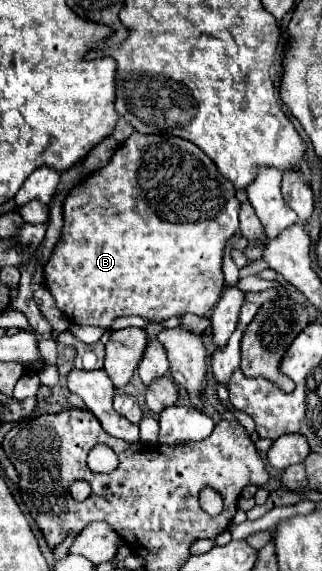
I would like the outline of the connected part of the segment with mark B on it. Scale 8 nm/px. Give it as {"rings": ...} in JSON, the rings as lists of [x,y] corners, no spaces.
{"rings":[[[135,132],[115,150],[113,158],[103,168],[99,168],[97,172],[93,172],[87,178],[83,178],[67,194],[67,198],[63,202],[63,230],[61,230],[61,238],[55,244],[53,252],[51,252],[49,262],[43,266],[43,274],[47,278],[47,290],[55,298],[57,308],[71,322],[99,326],[103,330],[111,330],[113,320],[121,318],[121,316],[143,316],[143,318],[147,318],[151,322],[161,322],[161,320],[173,318],[177,314],[205,316],[217,304],[217,300],[221,298],[223,286],[225,286],[223,272],[221,272],[221,258],[223,258],[225,242],[239,230],[237,212],[239,212],[239,200],[235,198],[233,184],[225,176],[221,176],[221,172],[217,170],[213,160],[201,148],[197,148],[189,140],[175,138],[175,136],[137,134]]]}

